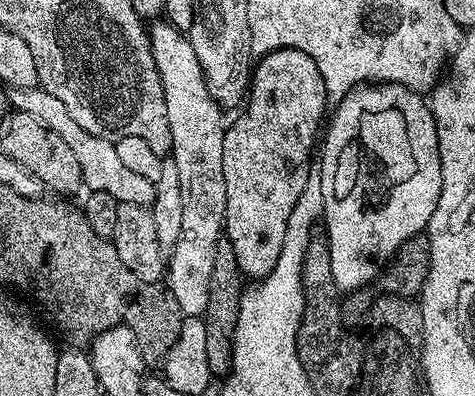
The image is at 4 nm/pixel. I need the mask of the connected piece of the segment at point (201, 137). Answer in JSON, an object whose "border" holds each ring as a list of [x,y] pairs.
{"border":[[[164,21],[154,22],[148,33],[155,69],[159,69],[161,84],[165,86],[173,138],[171,157],[179,169],[179,186],[183,188],[183,229],[179,229],[179,241],[167,259],[167,286],[175,301],[179,301],[182,316],[201,317],[207,309],[215,249],[223,238],[225,225],[227,189],[223,185],[223,137],[226,124],[221,123],[223,108],[207,93],[203,69],[199,57],[195,57],[195,49],[191,49],[188,34]]]}

